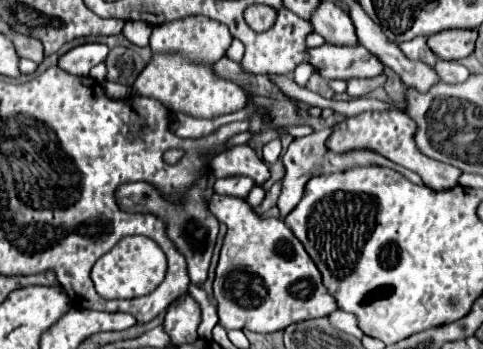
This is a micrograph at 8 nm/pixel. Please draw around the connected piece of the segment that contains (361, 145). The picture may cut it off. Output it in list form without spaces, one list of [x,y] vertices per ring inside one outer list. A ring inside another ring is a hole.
[[[400,108],[382,110],[382,112],[362,112],[362,114],[344,118],[338,124],[334,124],[334,130],[326,140],[326,146],[328,146],[328,150],[332,150],[336,154],[344,154],[344,152],[352,152],[352,150],[372,150],[376,154],[382,154],[384,158],[422,176],[424,184],[434,190],[448,190],[452,186],[456,186],[458,176],[462,172],[458,168],[452,168],[450,164],[442,164],[442,162],[432,160],[432,158],[424,156],[422,152],[418,152],[418,146],[414,141],[416,130],[416,123]]]

